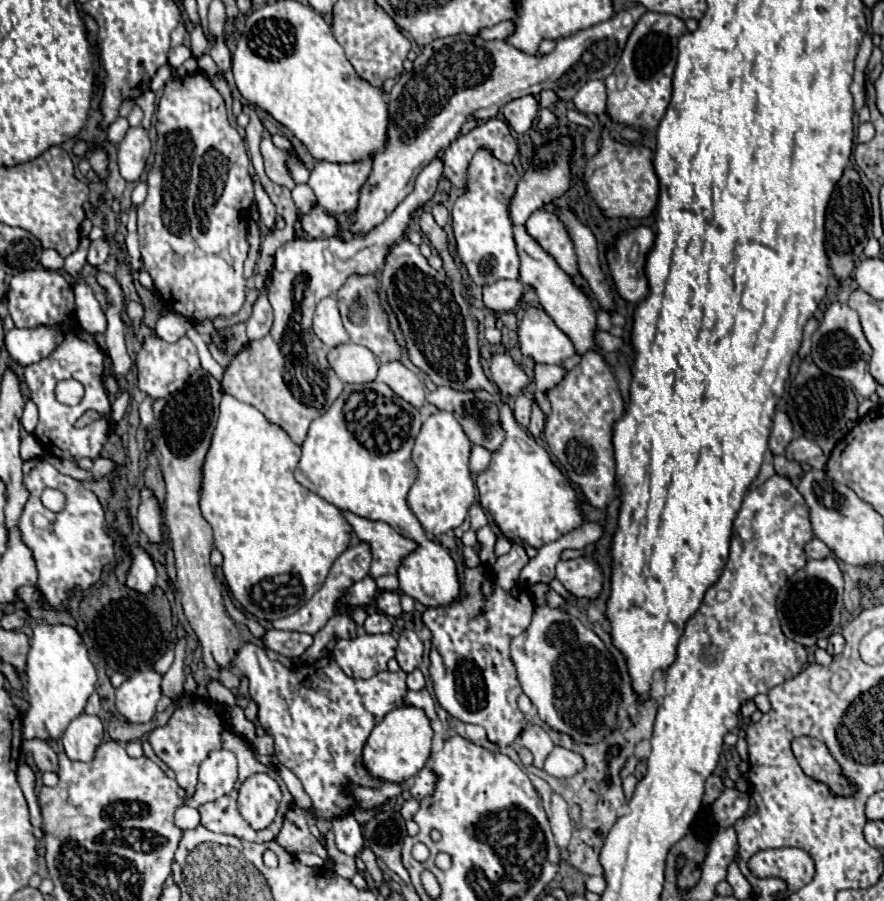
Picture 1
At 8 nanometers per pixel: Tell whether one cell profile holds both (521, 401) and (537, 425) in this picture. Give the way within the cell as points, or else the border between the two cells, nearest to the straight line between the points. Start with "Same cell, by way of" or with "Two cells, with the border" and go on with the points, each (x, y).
Two cells, with the border (527, 429), (527, 427), (530, 425), (531, 407), (534, 400)

